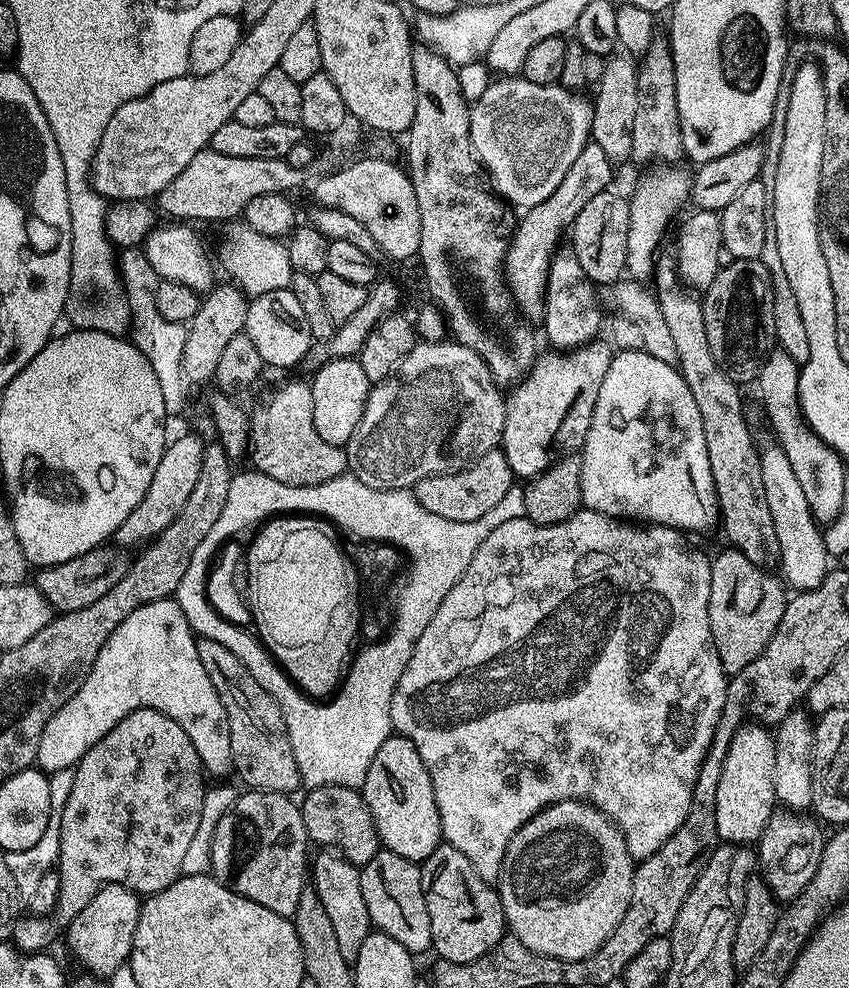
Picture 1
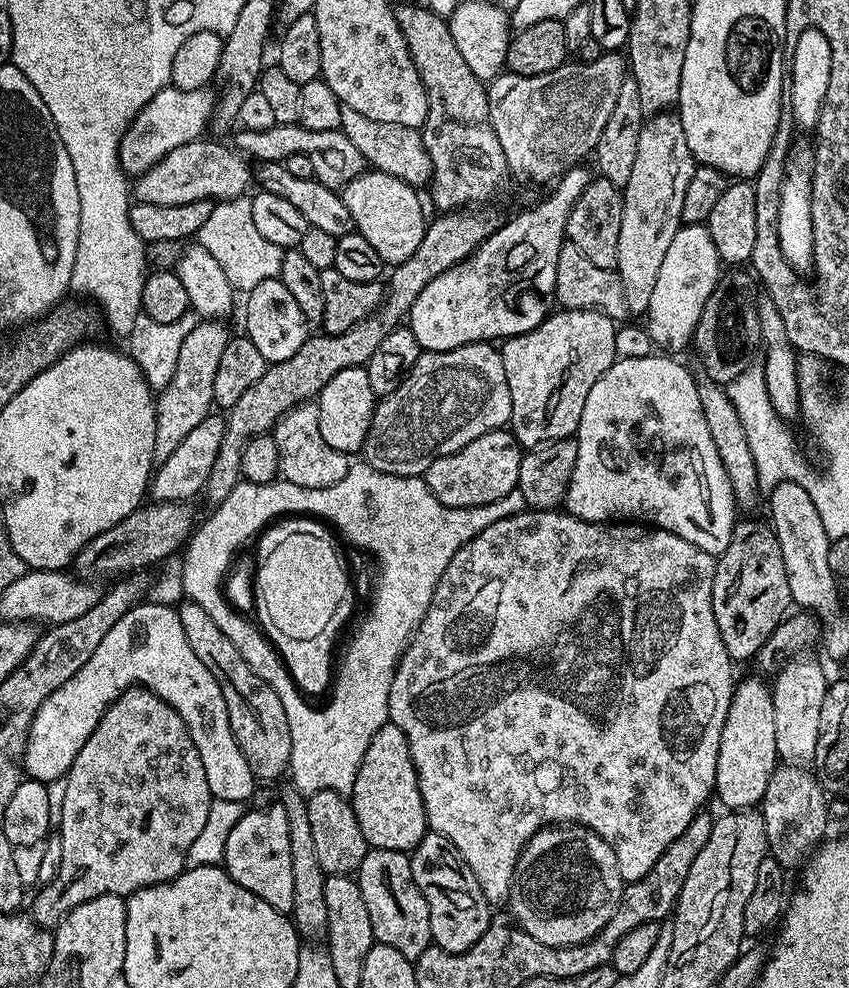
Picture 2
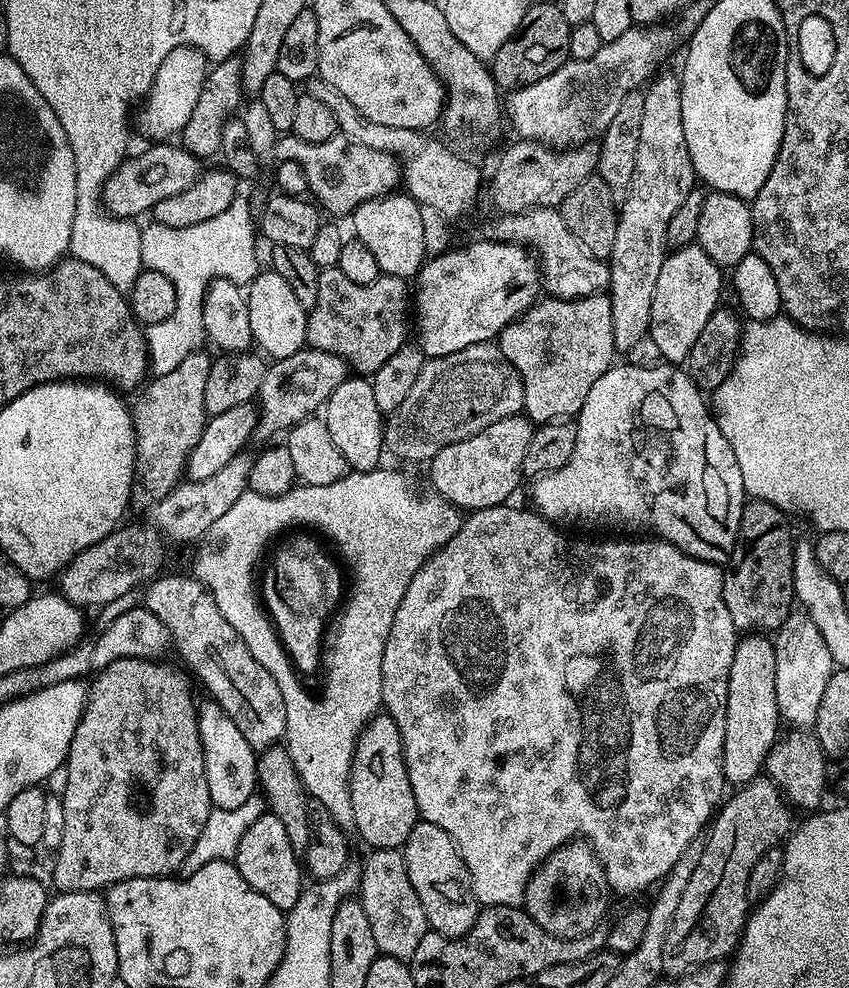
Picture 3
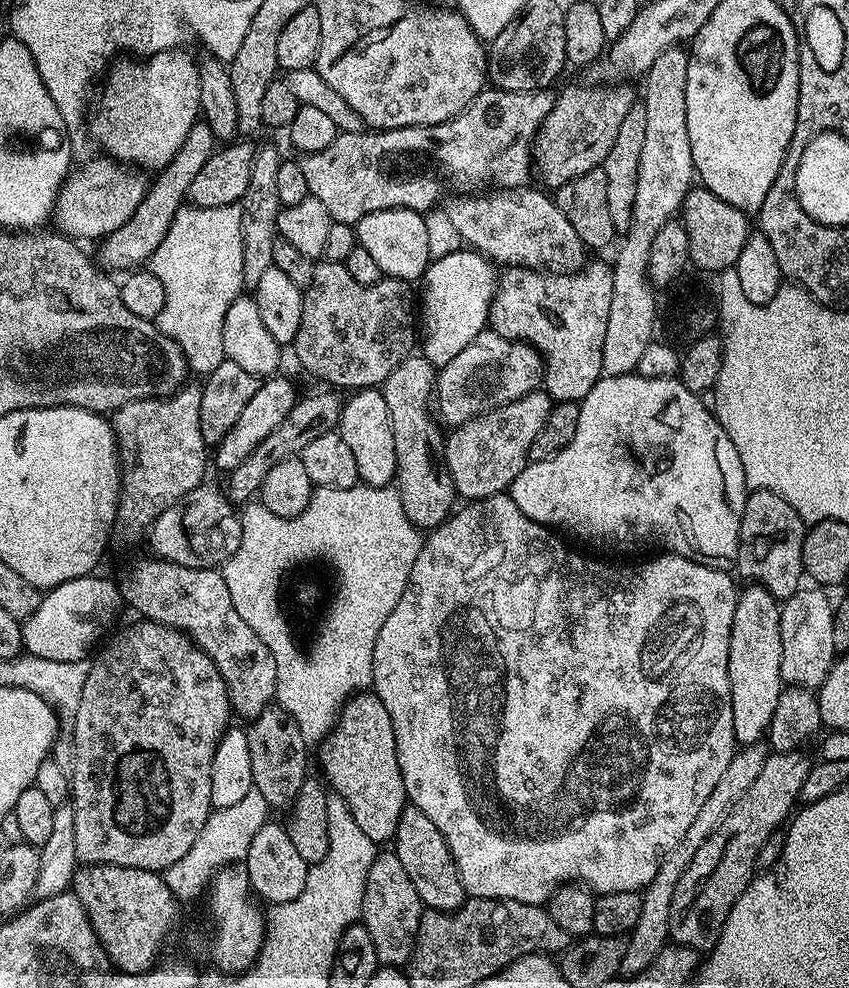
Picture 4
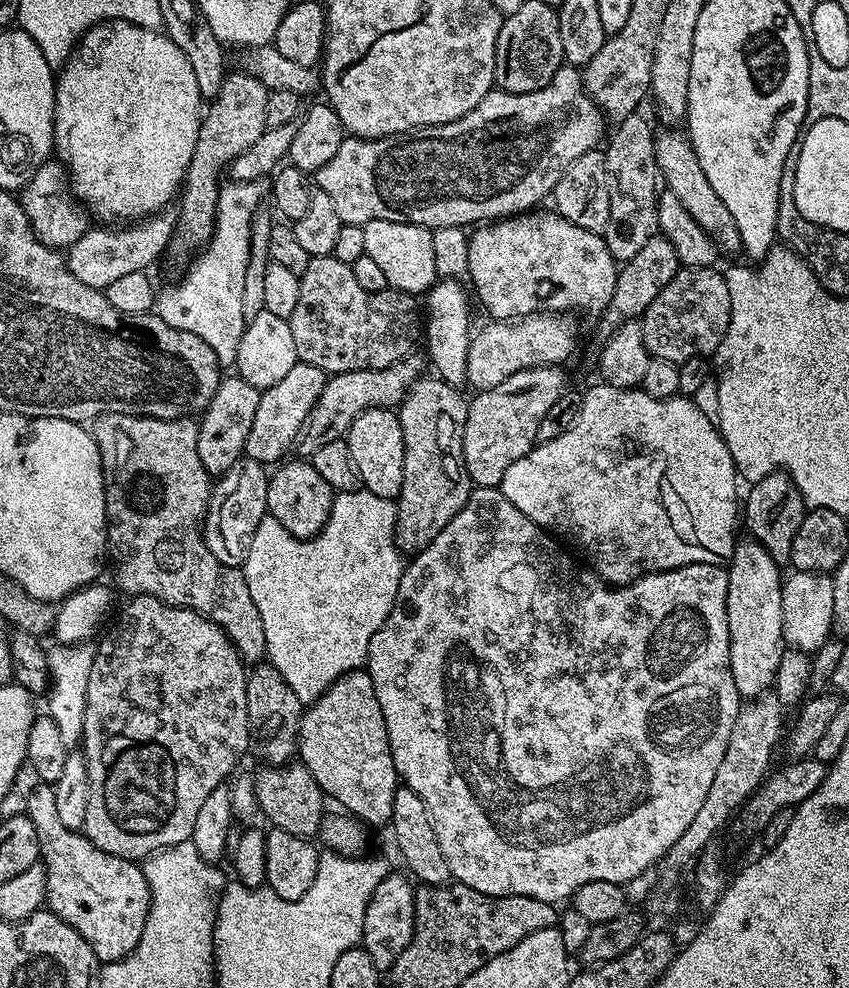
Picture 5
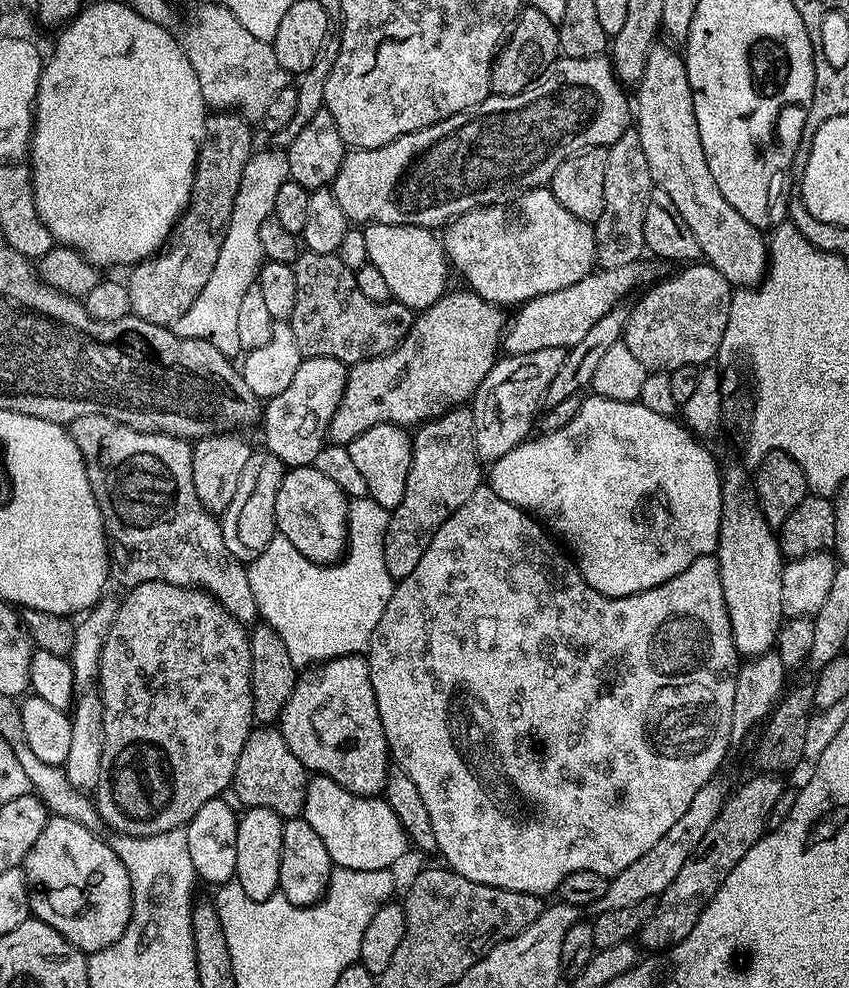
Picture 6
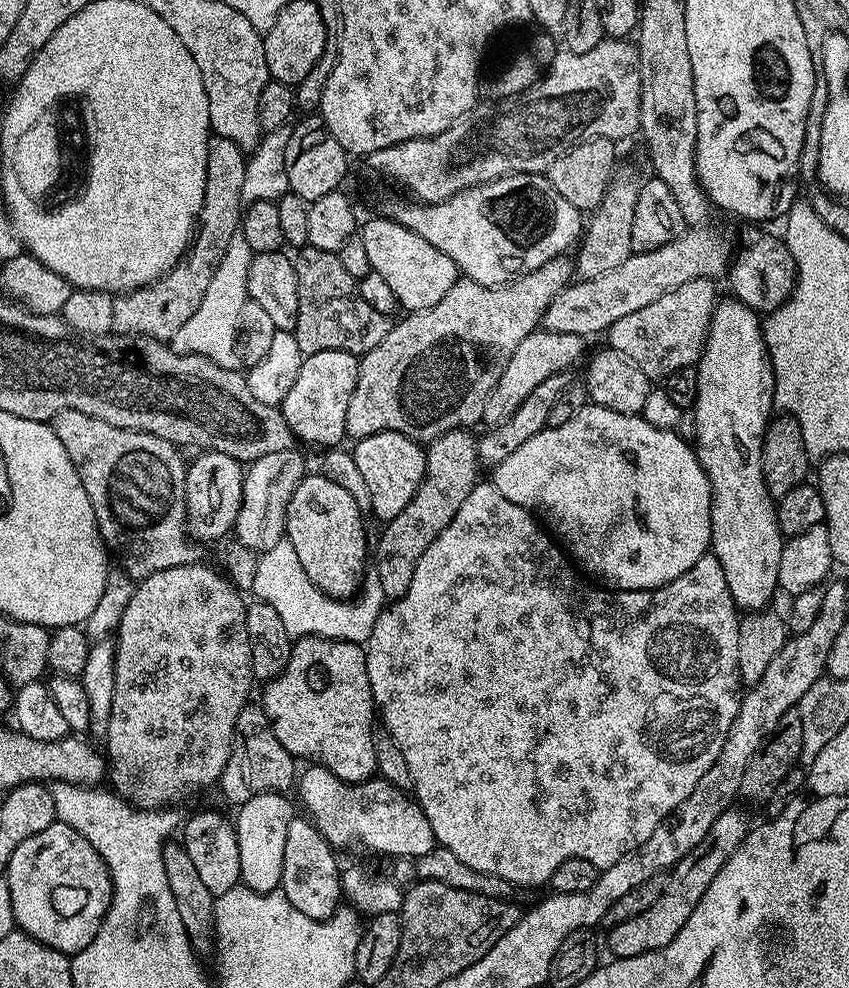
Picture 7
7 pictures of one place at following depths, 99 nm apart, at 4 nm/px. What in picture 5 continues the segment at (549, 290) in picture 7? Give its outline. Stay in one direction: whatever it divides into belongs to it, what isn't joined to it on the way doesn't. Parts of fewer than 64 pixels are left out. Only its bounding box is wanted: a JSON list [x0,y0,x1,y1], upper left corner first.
[294,356,425,458]

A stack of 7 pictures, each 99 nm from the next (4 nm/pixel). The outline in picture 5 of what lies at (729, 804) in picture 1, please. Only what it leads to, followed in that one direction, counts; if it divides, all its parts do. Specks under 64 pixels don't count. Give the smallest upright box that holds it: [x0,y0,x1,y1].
[726,538,785,698]

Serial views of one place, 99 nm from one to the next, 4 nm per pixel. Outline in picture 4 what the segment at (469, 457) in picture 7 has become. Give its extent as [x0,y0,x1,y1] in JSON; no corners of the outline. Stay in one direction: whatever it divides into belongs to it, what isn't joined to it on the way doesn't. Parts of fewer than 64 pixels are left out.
[382,354,458,530]

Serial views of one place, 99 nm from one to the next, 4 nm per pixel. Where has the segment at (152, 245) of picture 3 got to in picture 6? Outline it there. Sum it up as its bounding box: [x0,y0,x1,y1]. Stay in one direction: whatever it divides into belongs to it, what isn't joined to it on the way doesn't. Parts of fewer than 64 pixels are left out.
[190,146,290,326]

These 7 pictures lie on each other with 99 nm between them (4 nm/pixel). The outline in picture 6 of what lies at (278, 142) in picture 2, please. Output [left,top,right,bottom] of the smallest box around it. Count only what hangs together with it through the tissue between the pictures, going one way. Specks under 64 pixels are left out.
[330,54,634,229]

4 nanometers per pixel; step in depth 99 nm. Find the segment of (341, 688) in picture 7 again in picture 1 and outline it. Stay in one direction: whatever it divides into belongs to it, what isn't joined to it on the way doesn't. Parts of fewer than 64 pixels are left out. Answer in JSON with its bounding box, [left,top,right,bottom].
[362,734,442,862]

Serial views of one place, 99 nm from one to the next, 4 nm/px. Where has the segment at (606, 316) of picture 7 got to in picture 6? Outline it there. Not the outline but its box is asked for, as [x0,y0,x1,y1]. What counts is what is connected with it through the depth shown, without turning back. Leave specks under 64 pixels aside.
[502,262,648,356]

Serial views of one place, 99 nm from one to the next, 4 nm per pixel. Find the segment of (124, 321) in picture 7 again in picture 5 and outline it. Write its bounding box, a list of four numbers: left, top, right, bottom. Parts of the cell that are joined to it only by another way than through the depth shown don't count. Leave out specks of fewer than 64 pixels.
[170,71,269,253]

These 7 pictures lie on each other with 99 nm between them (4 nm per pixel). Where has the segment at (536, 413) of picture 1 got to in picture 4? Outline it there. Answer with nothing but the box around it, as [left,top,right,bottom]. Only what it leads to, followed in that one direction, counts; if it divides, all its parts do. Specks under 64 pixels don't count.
[488,263,614,404]

